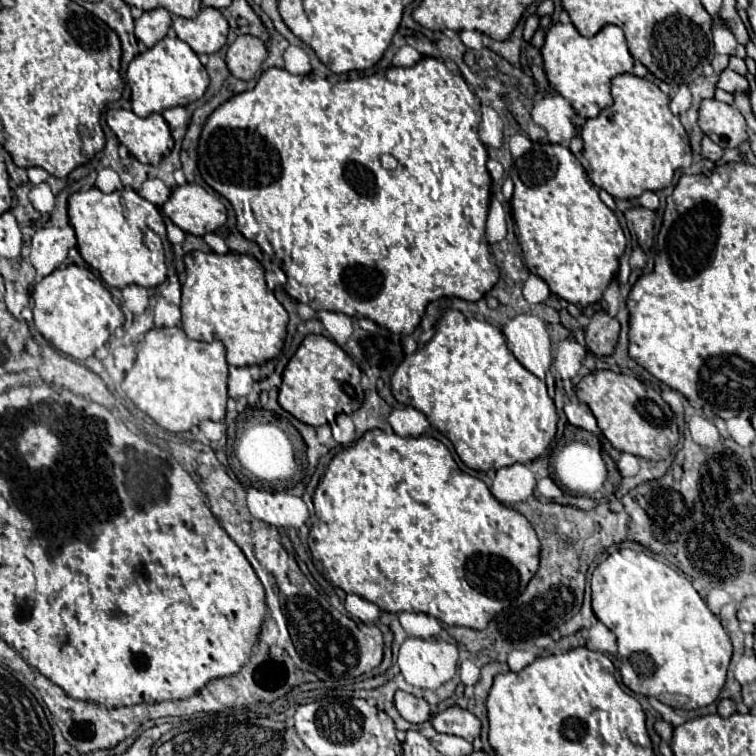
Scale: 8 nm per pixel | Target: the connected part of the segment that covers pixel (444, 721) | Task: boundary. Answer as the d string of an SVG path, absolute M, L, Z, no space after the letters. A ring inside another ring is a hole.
M451 706L433 718L433 728L437 732L455 734L455 736L465 738L467 742L473 742L481 732L481 722L469 710L463 710L459 706Z

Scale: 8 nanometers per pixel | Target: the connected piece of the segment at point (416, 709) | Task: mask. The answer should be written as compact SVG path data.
M403 690L395 692L395 708L411 724L419 724L419 722L425 722L431 718L431 708L429 708L427 700L417 698Z

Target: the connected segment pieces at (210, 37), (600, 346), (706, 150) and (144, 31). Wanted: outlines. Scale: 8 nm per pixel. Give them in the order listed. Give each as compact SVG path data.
M203 6L201 12L191 20L173 16L173 30L193 48L195 54L213 54L227 42L229 24L217 8Z
M605 310L595 312L585 330L587 348L597 356L611 356L615 352L617 338L619 338L617 318L609 316Z
M705 136L703 138L703 152L701 152L705 158L709 158L711 162L717 162L721 156L723 156L723 150L709 138L709 136Z
M155 8L143 12L143 16L135 22L135 36L147 48L153 48L159 40L167 36L169 28L171 28L171 14L165 8Z

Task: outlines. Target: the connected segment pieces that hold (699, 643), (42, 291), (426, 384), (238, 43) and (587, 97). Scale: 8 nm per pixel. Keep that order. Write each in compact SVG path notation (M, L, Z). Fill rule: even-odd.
M619 548L593 572L591 592L595 616L617 636L621 680L629 690L635 694L653 696L677 710L709 706L719 698L731 660L731 640L719 618L707 608L705 600L697 594L685 574L675 572L667 564L653 560L643 552L637 554L633 550Z
M69 264L65 268L57 268L35 284L33 320L47 342L51 342L59 352L83 362L109 340L111 332L125 322L125 316L95 272Z
M447 310L443 314L435 336L423 350L405 357L391 378L391 390L397 402L421 410L431 426L453 442L461 462L473 470L485 472L515 462L531 462L539 458L555 438L559 417L545 382L517 362L497 326L467 318L457 310Z
M237 36L237 40L227 48L227 66L233 76L241 80L251 80L257 70L261 68L261 62L267 58L267 48L257 36Z
M557 22L547 30L541 54L551 88L561 92L561 96L565 96L571 102L571 106L581 118L595 118L603 108L613 104L611 78L623 72L631 72L633 68L633 56L627 50L625 34L619 26L613 24L605 26L595 36L585 38L577 32L577 28L571 22Z

